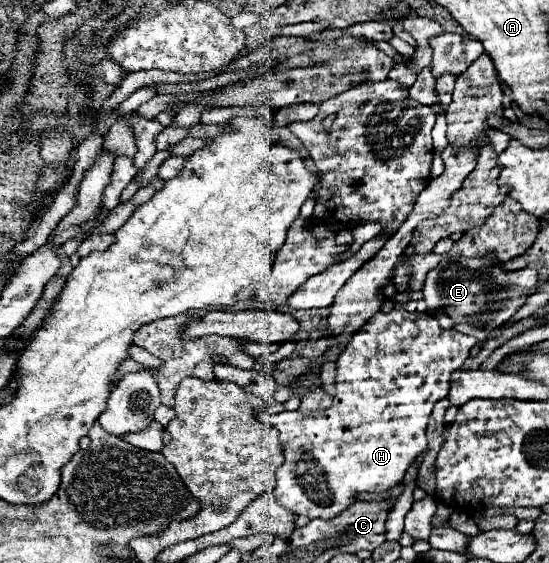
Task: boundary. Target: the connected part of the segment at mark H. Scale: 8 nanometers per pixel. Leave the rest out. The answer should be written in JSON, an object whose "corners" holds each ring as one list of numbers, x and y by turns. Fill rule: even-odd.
{"corners":[[392,310,392,312,388,312,388,314,386,314,386,312,380,312,380,314,376,314,376,318,370,318,370,320,352,336,352,342,350,342,350,344,346,346,346,350,344,350,344,354,348,352,348,356,344,356,344,358,350,358,350,356,356,356,356,358,362,358,362,356,370,356,370,358,384,356,384,362,386,362,386,356,388,356,388,360,390,360,388,366,382,366,382,370,380,370,380,366,368,366,368,370,364,370,364,366,362,366,362,368,356,368,356,364,352,364,352,368,348,368,348,370,338,368,338,380,336,380,336,384,334,384,336,394,334,394,334,400,332,400,332,406,330,406,330,408,312,410,312,412,306,412,306,414,300,412,300,410,292,410,292,412,290,412,290,410,282,410,282,412,278,412,278,414,268,414,266,410,258,410,258,412,256,412,256,418,258,418,260,422,268,422,268,426,278,428,278,432,280,432,280,442,282,442,282,446,284,446,284,452,282,452,282,454,284,454,284,462,282,462,282,466,278,466,276,486,274,486,274,496,276,496,278,504,284,506,286,510,294,512,294,514,304,514,304,516,308,516,308,518,334,518,336,514,340,514,344,508,348,508,348,506,354,502,354,496,356,496,358,492,380,492,380,490,384,490,384,488,388,488,388,486,396,486,396,482,400,482,400,480,404,478,408,466,426,450,426,424,428,424,428,416,430,416,434,404,436,404,438,400,442,400,442,398,448,396,450,372,452,372,454,368,460,368,460,366,464,364,464,360,468,358,468,352,470,352,476,344,478,344,478,340,474,337,460,334,460,332,456,332,456,330,444,330,444,328,438,324,438,318,432,316,430,312],[410,344,418,344,418,356,416,356,412,362,408,362,408,364,396,362,396,360,400,360,400,358,412,358,412,356,410,356,410,354,412,354,412,352,410,352,412,348,408,348]]}

